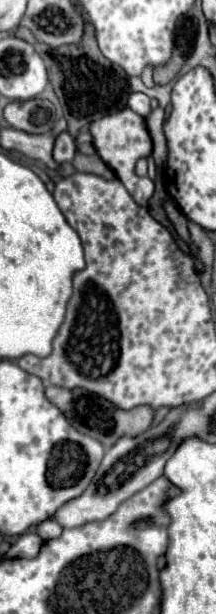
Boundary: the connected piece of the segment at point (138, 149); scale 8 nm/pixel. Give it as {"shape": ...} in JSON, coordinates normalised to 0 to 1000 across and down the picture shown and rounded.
{"shape":[[[597,174],[523,184],[514,191],[477,191],[440,200],[421,200],[421,220],[431,220],[431,236],[458,249],[458,256],[542,282],[542,288],[560,292],[560,298],[579,301],[579,308],[606,314],[606,321],[625,321],[625,327],[662,337],[681,337],[681,327],[708,318],[708,295],[690,288],[634,288],[625,285],[625,265],[644,256],[681,256],[699,249],[699,220],[671,210],[671,197],[662,191],[644,191],[634,184],[616,184]]]}

